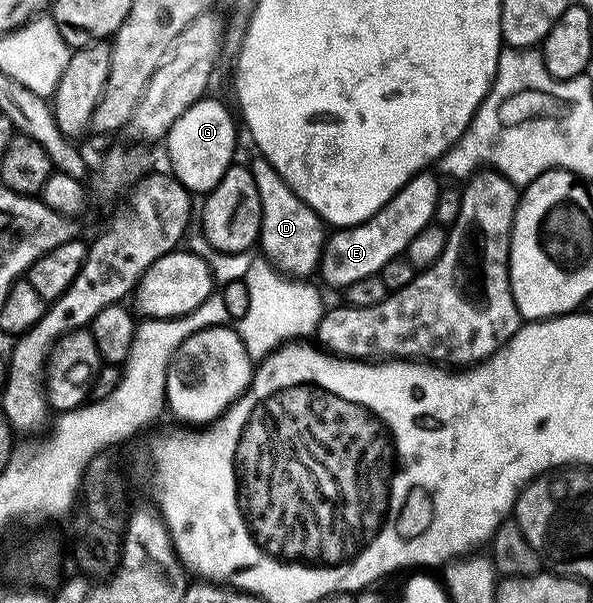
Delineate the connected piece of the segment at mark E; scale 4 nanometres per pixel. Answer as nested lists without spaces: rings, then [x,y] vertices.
[[[426,169],[415,177],[411,177],[411,181],[407,181],[407,185],[403,185],[403,189],[395,192],[374,215],[367,217],[367,221],[363,221],[354,227],[343,227],[334,230],[326,238],[325,248],[321,254],[319,276],[321,275],[322,281],[327,286],[346,289],[353,282],[359,281],[360,278],[367,278],[372,275],[380,276],[383,265],[387,265],[387,261],[391,261],[397,255],[403,255],[408,252],[411,241],[415,238],[415,233],[419,233],[419,229],[423,229],[433,223],[435,201],[439,201],[439,193],[443,183],[436,174],[433,176],[431,172],[432,170]]]

